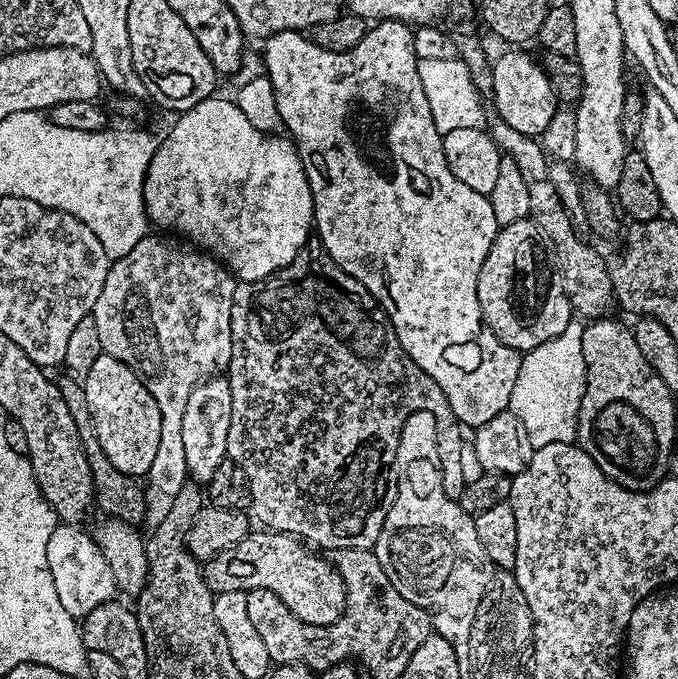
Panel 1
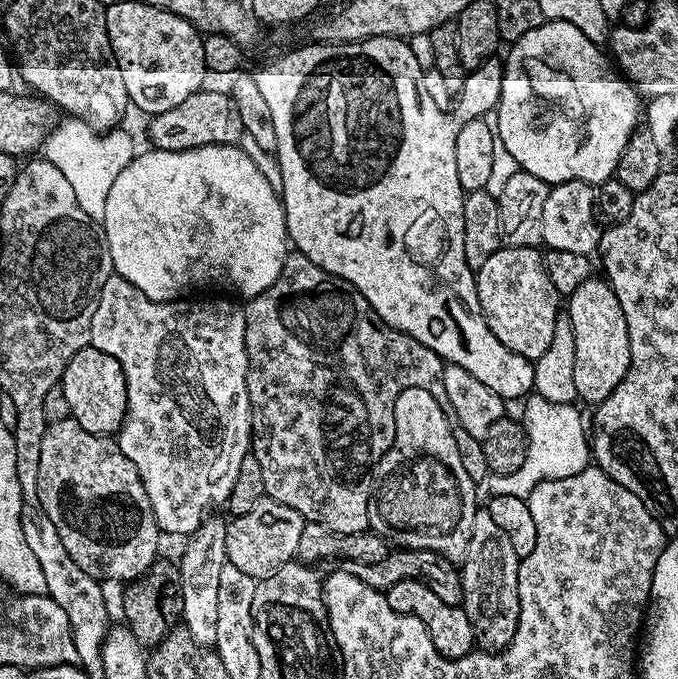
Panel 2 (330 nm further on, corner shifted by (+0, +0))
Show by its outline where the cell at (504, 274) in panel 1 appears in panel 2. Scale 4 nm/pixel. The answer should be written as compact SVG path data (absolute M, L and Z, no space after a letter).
M502 246L482 266L475 269L478 302L484 311L486 322L492 335L502 342L514 354L522 354L522 358L535 362L545 354L553 341L555 320L562 313L562 297L554 290L554 282L550 282L550 274L544 269L544 257L536 248L509 248Z

